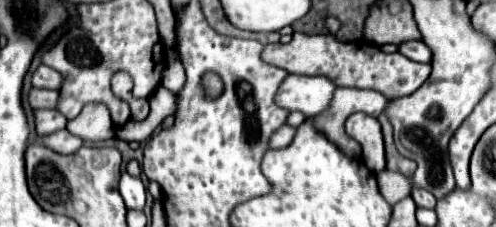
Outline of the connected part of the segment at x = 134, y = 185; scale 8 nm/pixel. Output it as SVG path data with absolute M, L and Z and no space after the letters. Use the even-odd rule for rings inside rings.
M122 173L120 177L120 193L128 209L144 209L146 203L146 187L140 177L132 177L130 173Z

